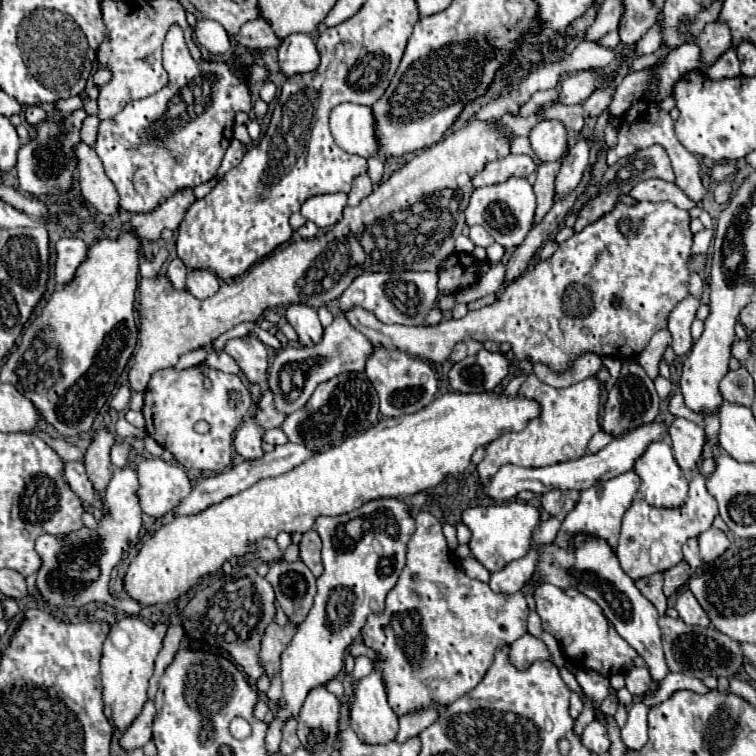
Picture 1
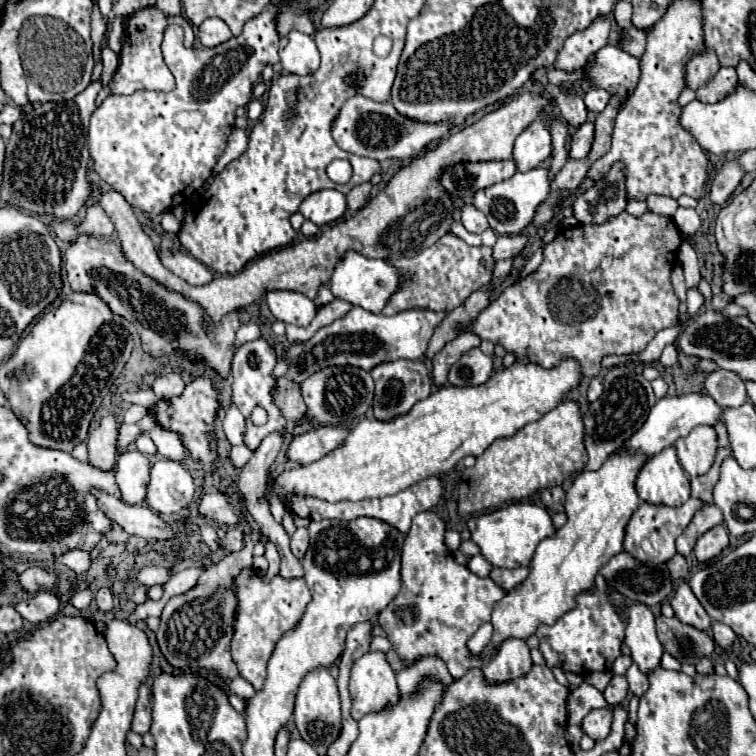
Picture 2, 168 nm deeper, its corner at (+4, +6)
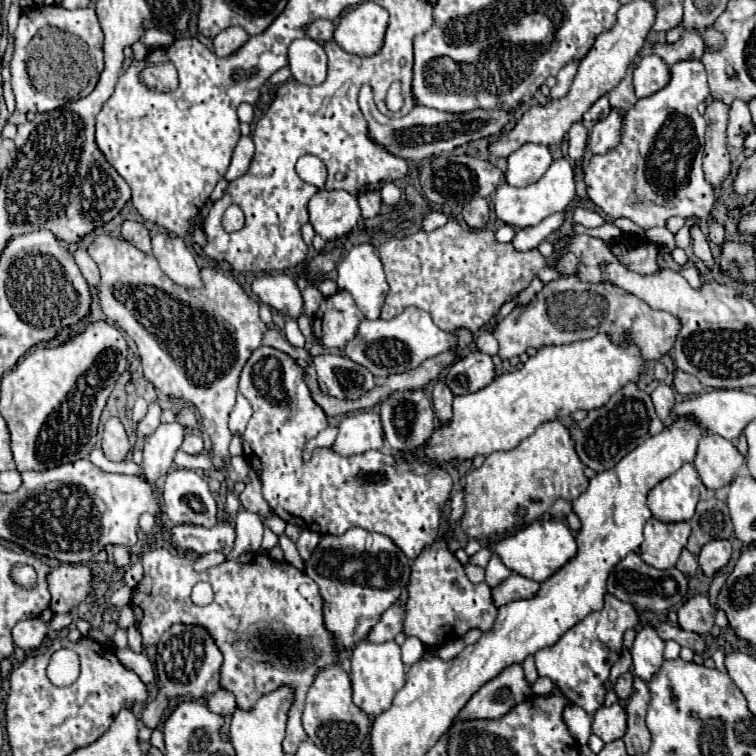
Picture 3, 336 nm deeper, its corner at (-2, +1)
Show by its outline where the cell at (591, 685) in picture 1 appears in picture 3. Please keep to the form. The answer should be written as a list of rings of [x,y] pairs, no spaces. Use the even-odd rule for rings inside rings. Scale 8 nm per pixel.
[[[568,705],[564,709],[564,721],[568,725],[570,735],[576,739],[580,745],[586,745],[591,735],[592,715],[589,715],[578,705]]]

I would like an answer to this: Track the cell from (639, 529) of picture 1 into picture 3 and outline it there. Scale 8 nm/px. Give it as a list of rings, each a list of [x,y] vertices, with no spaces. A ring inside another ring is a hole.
[[[650,517],[644,525],[644,543],[640,545],[640,557],[656,569],[670,569],[676,565],[686,541],[690,537],[690,523],[664,523]]]

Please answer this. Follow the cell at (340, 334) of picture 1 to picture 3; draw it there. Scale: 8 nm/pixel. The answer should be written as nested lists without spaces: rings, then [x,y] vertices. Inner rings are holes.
[[[408,307],[402,315],[390,319],[390,321],[364,319],[358,327],[354,341],[348,341],[344,345],[344,349],[340,351],[340,355],[350,357],[358,365],[366,365],[366,369],[370,369],[370,373],[374,373],[374,377],[388,377],[388,375],[404,373],[404,371],[418,367],[428,357],[434,357],[446,349],[452,349],[454,343],[456,341],[450,333],[446,333],[434,325],[430,313]]]

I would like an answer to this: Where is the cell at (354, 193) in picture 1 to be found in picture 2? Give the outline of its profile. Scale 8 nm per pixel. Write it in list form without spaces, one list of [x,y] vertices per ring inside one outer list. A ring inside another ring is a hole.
[[[364,182],[364,184],[356,186],[356,188],[352,188],[352,192],[346,194],[348,208],[350,208],[352,212],[360,210],[360,208],[368,202],[368,198],[370,198],[370,190],[372,190],[372,184],[370,184],[370,182]]]

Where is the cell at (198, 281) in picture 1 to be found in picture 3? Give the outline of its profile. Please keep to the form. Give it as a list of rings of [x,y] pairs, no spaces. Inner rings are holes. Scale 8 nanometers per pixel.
[[[154,235],[152,237],[152,251],[160,269],[178,285],[186,289],[200,289],[202,277],[200,267],[196,265],[192,253],[184,245],[180,237],[170,235]]]

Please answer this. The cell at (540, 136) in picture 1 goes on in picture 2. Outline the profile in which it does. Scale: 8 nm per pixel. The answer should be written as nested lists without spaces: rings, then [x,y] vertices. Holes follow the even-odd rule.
[[[536,120],[532,122],[514,142],[512,158],[516,162],[518,172],[528,172],[540,166],[552,154],[552,138],[548,128]]]

